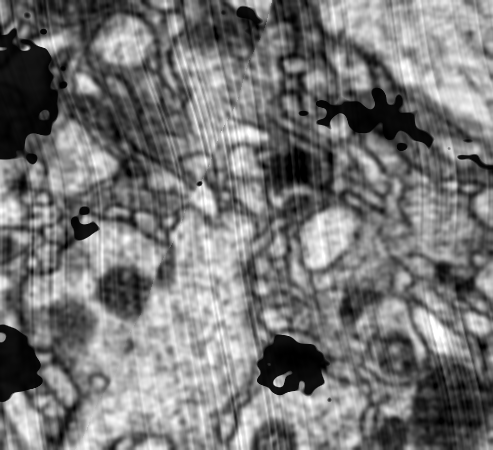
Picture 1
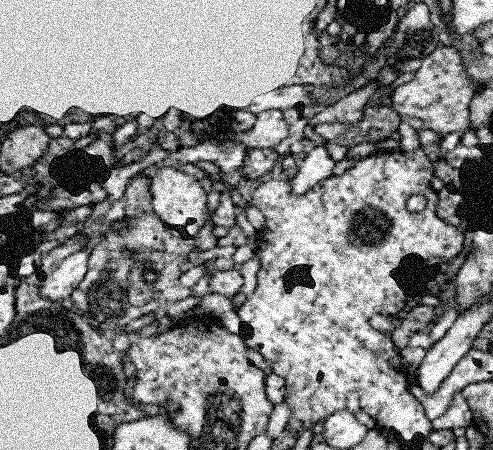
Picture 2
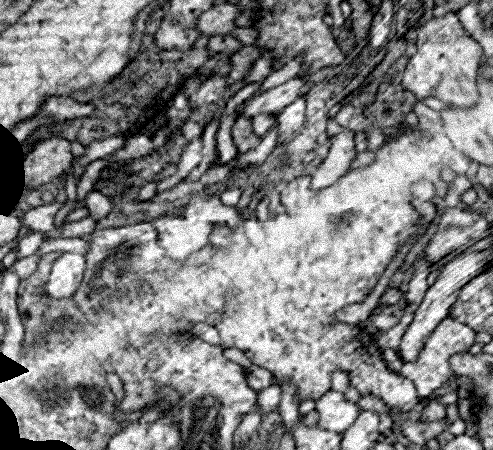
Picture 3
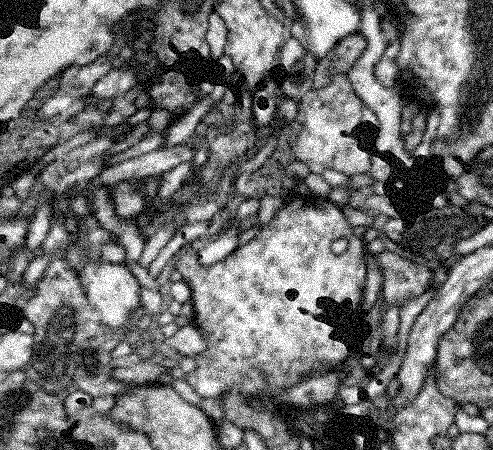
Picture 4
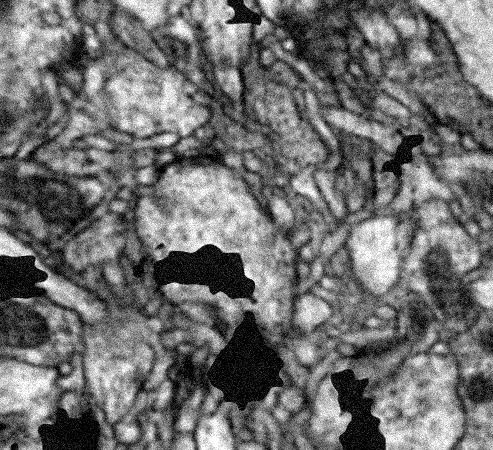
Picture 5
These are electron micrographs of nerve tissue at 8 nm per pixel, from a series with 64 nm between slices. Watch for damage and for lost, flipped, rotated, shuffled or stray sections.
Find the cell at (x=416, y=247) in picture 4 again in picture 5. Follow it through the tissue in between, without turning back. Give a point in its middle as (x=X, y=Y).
(x=30, y=193)

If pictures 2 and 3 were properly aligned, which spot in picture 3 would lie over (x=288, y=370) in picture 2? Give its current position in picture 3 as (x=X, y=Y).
(x=267, y=366)

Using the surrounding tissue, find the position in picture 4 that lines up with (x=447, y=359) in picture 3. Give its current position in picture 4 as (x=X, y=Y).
(x=424, y=439)

